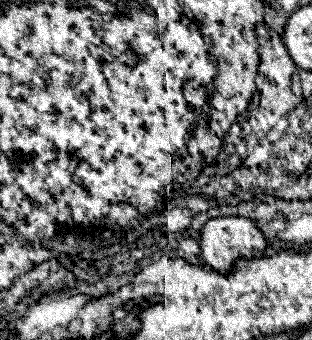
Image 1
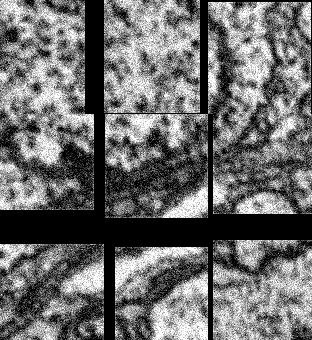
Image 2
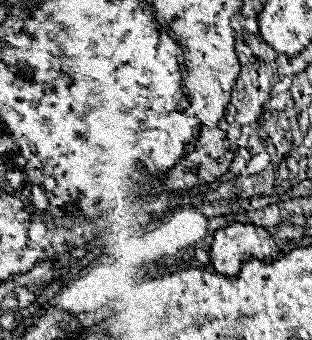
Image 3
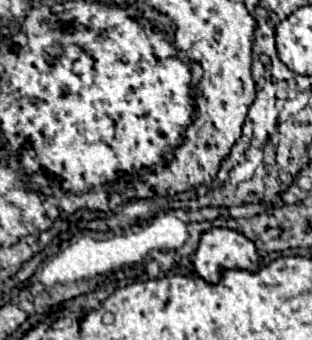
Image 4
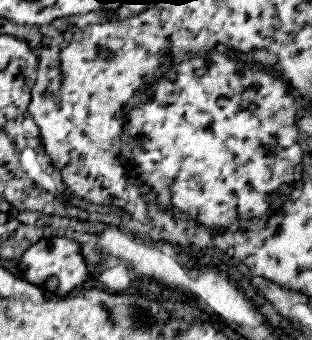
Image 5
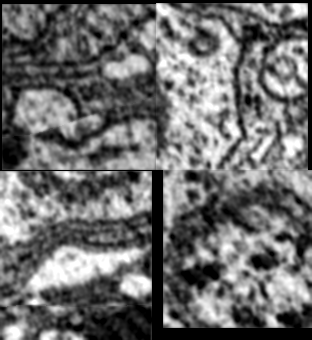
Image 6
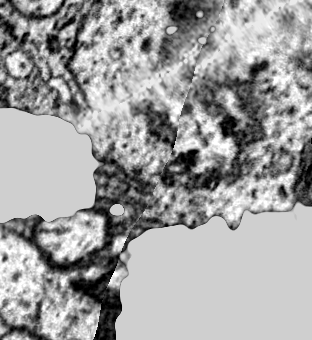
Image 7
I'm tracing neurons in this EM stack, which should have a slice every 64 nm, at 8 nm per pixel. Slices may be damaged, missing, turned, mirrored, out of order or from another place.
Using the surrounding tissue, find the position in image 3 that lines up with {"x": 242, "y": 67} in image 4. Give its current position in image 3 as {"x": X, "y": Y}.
{"x": 223, "y": 45}

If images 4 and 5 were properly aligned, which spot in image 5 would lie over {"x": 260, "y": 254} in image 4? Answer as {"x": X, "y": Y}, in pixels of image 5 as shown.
{"x": 14, "y": 264}

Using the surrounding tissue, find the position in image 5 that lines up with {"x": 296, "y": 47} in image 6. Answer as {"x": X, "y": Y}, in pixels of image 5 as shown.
{"x": 9, "y": 43}

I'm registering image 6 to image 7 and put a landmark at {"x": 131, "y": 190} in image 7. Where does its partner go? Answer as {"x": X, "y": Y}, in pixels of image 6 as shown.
{"x": 139, "y": 226}

